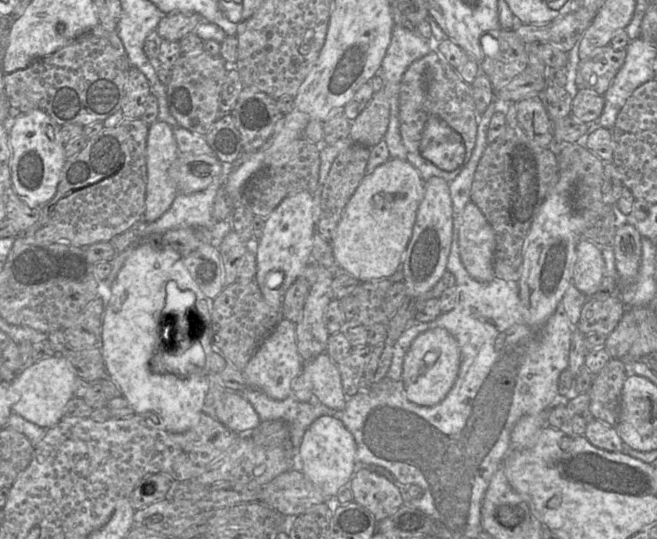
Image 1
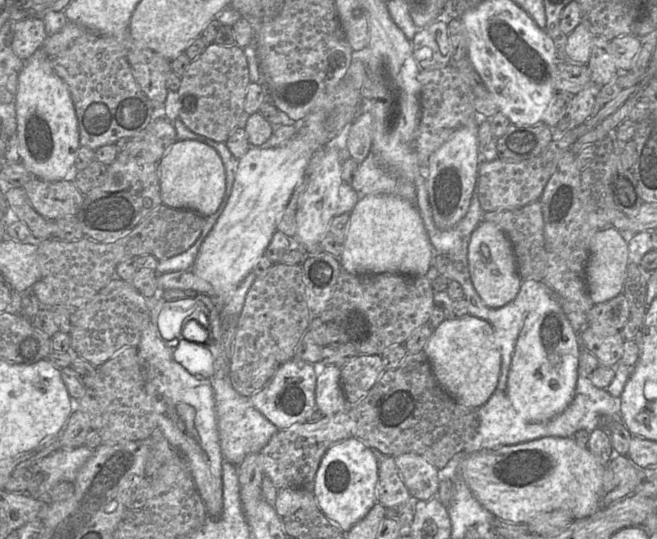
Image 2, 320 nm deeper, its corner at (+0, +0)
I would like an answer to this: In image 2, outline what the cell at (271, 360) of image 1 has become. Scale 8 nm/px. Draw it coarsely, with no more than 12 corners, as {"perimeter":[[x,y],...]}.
{"perimeter":[[293,357],[250,400],[279,430],[318,410],[318,365]]}

